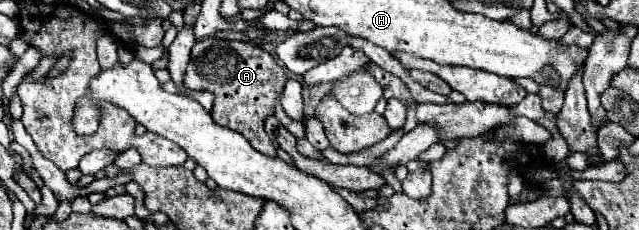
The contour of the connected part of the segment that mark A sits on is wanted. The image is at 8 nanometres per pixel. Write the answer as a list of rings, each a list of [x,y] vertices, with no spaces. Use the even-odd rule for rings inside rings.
[[[216,36],[206,38],[206,50],[198,50],[198,60],[192,58],[184,74],[186,88],[214,92],[216,100],[210,110],[214,122],[240,132],[258,152],[268,158],[276,158],[276,148],[264,132],[264,120],[274,114],[276,100],[284,90],[286,80],[284,68],[260,46],[240,40],[220,40]]]

